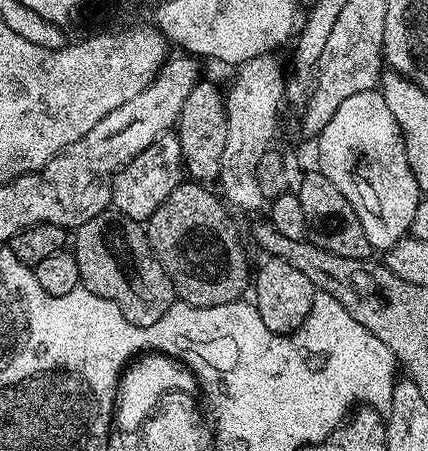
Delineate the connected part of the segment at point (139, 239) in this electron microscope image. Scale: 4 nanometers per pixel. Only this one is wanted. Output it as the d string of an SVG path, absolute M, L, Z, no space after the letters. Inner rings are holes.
M109 210L90 218L82 227L75 229L74 255L78 262L80 284L98 298L106 298L122 310L126 322L134 326L154 326L177 299L166 270L158 262L148 245L148 233L139 220L131 220L122 213Z

